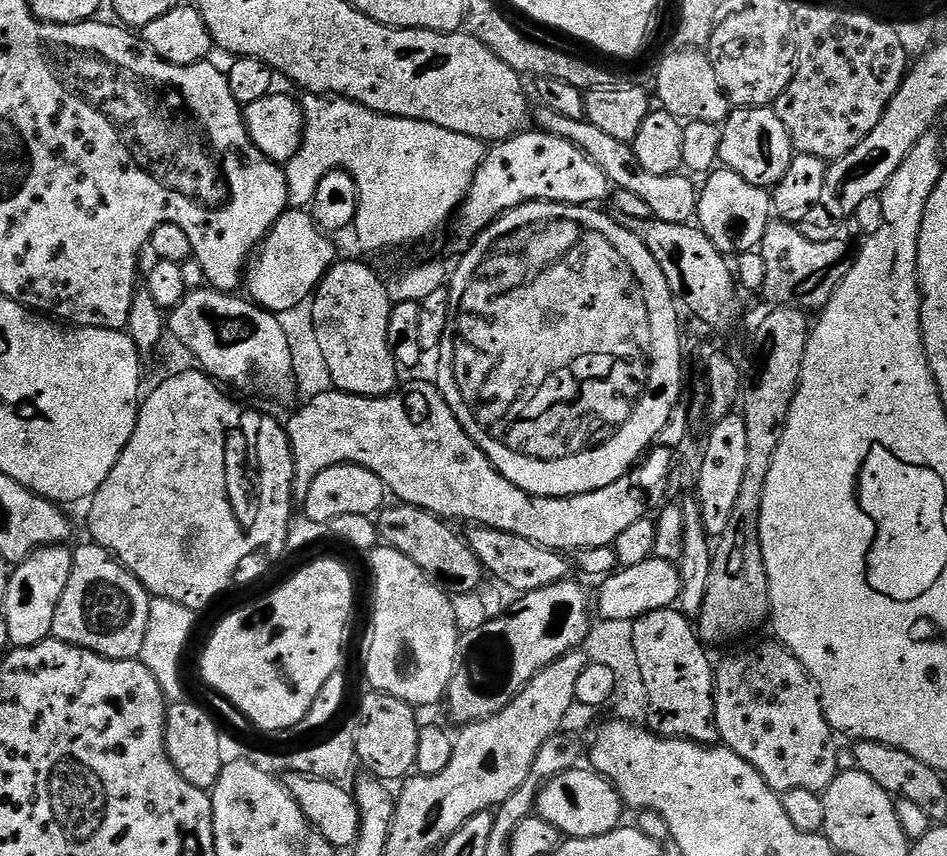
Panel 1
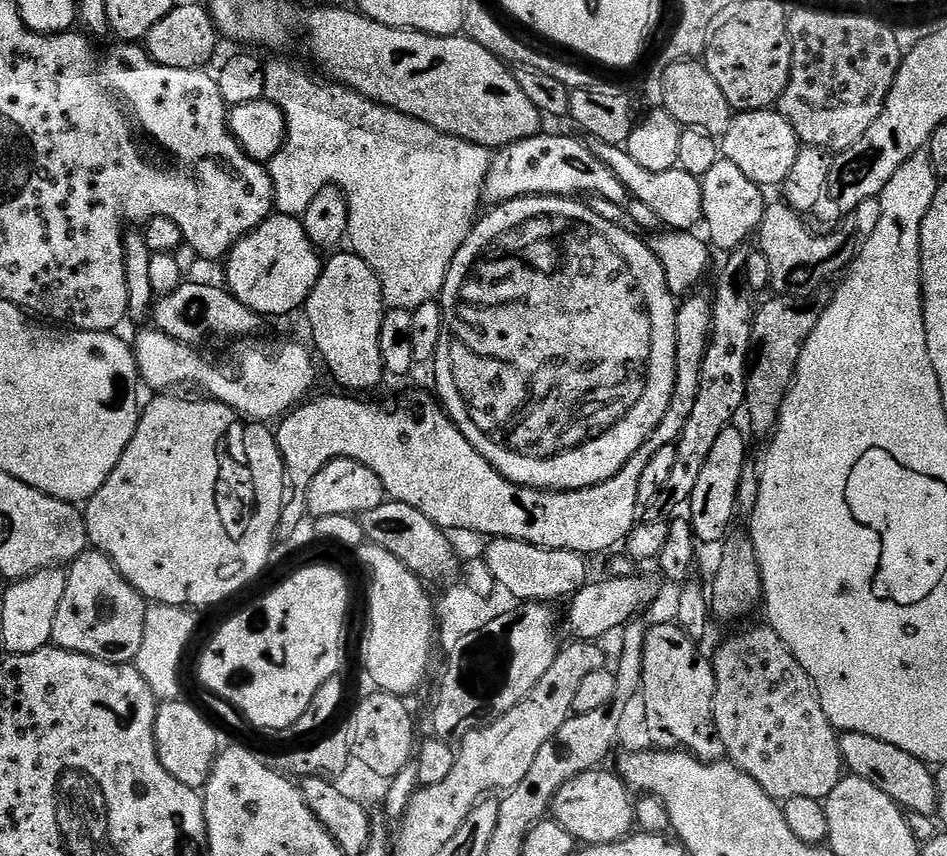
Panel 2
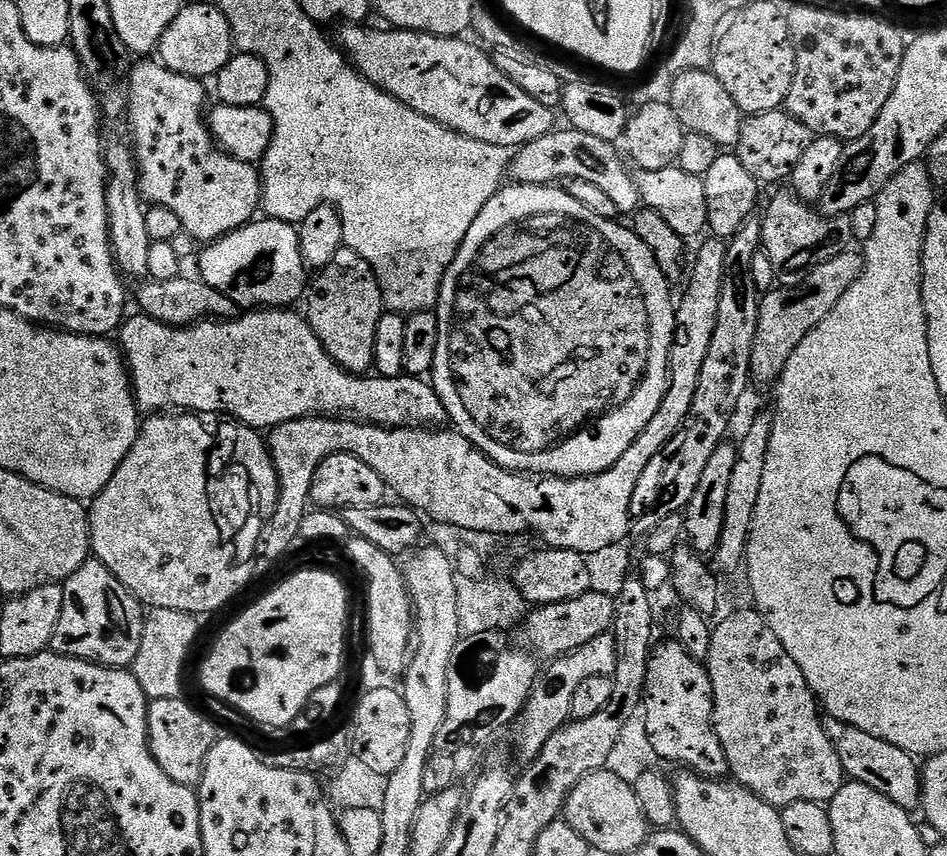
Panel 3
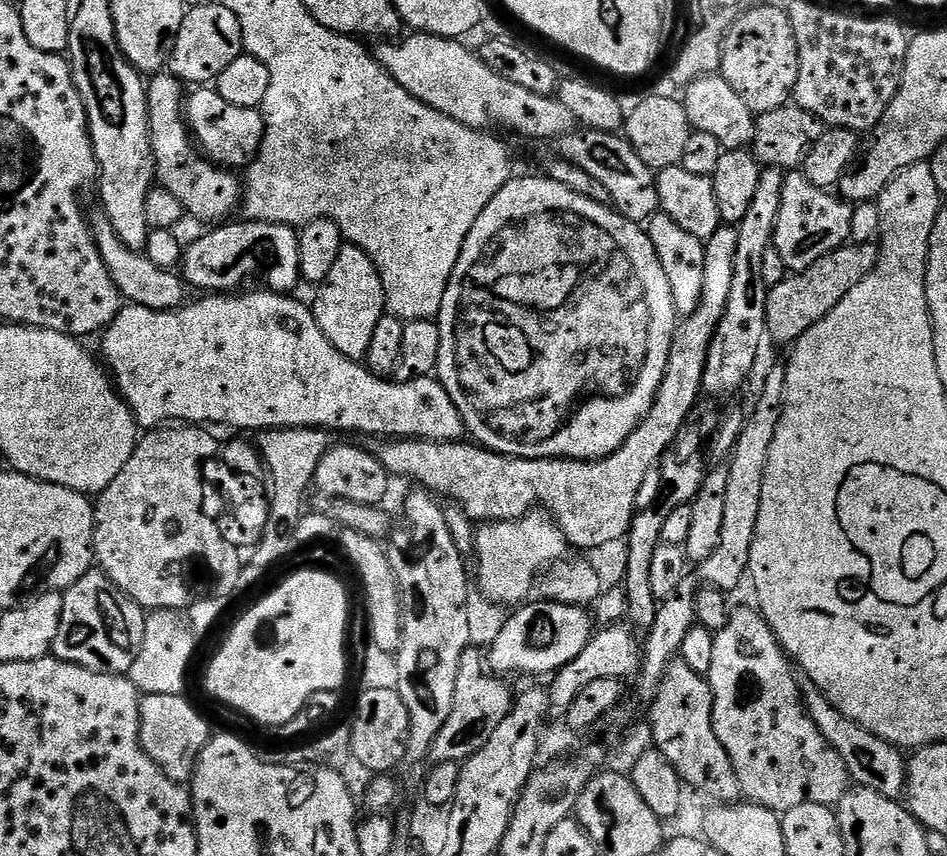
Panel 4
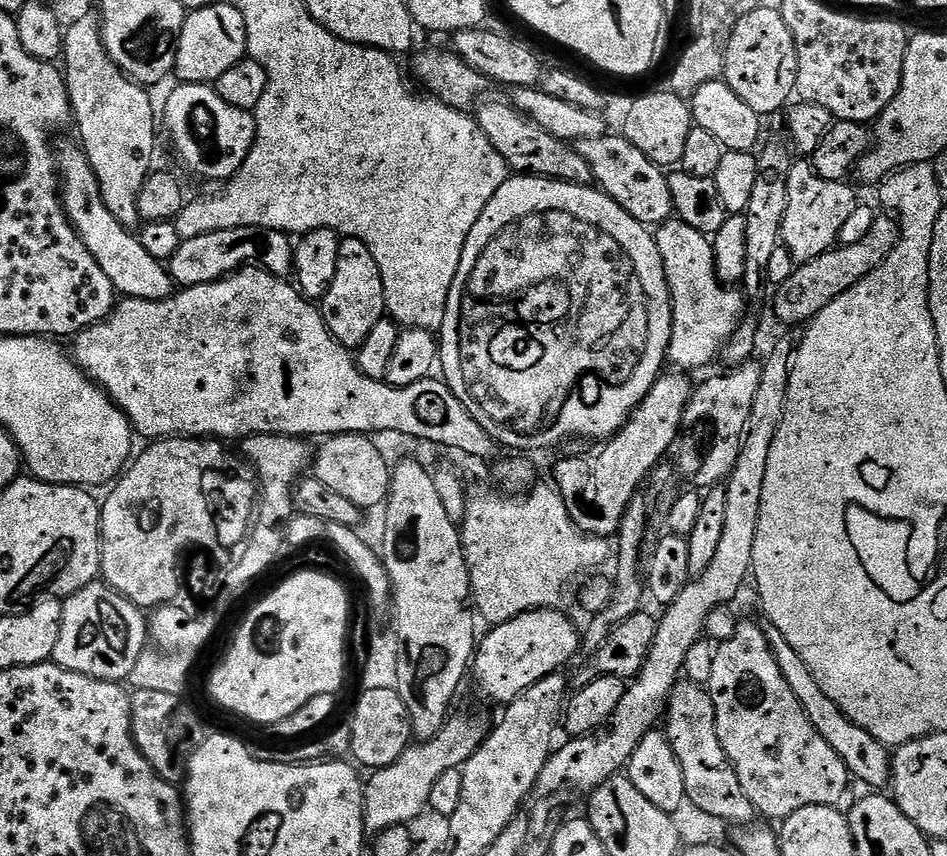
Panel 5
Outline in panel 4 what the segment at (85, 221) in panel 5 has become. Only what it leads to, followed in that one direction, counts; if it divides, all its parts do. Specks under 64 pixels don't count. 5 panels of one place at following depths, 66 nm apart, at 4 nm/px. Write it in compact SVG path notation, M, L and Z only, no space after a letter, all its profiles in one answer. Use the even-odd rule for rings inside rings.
M103 214L97 215L97 220L92 224L92 235L96 237L96 245L102 254L102 262L114 282L114 286L120 292L121 297L128 304L141 304L150 310L164 311L165 308L178 308L185 303L186 285L175 271L154 266L150 258L143 252L130 250L118 234L114 234L114 226Z

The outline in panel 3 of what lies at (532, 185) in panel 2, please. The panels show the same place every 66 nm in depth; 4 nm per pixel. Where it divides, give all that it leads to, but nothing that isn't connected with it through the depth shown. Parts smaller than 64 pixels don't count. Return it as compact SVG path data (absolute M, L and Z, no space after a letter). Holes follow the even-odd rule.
M571 126L565 129L565 132L547 132L542 138L534 138L534 142L519 149L510 160L511 179L517 184L556 186L561 182L582 178L582 182L594 182L594 186L606 190L606 194L614 198L617 213L639 212L642 207L639 186L636 184L633 169L626 163L621 149L602 138L594 138L594 134L582 134L582 130Z

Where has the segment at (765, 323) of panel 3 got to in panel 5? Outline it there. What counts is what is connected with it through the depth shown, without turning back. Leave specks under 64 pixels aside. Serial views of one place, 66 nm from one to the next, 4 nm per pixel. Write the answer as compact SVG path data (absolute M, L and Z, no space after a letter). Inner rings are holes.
M888 214L877 215L876 225L862 238L862 242L854 242L854 246L841 245L831 252L822 254L810 262L801 264L775 289L776 292L776 316L784 324L807 325L819 312L834 298L846 294L846 290L853 288L862 278L866 278L875 268L882 266L886 258L892 252L896 241L900 239L900 230L897 221Z

